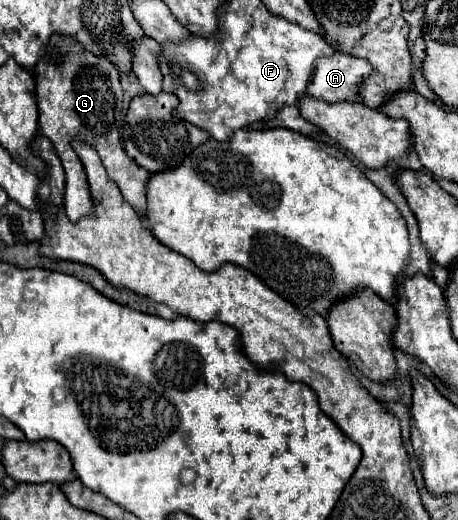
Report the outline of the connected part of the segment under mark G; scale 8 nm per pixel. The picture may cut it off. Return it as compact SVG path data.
M51 36L51 52L55 52L55 56L59 54L59 66L55 66L55 62L51 62L51 60L39 60L39 64L35 64L35 72L33 72L35 98L37 98L37 106L39 106L39 128L53 142L61 162L63 162L63 168L65 168L65 212L67 212L69 220L77 222L81 216L89 216L93 212L93 200L89 194L83 164L79 162L79 156L75 154L75 150L71 148L71 140L75 136L89 142L99 152L101 162L103 162L109 178L113 182L117 182L123 198L141 216L145 216L145 186L147 186L149 172L139 168L125 154L121 140L119 140L119 122L123 120L123 90L121 90L117 68L111 64L111 60L107 60L107 56L95 56L93 52L87 52L81 44L75 44L75 40L71 40L71 36Z

